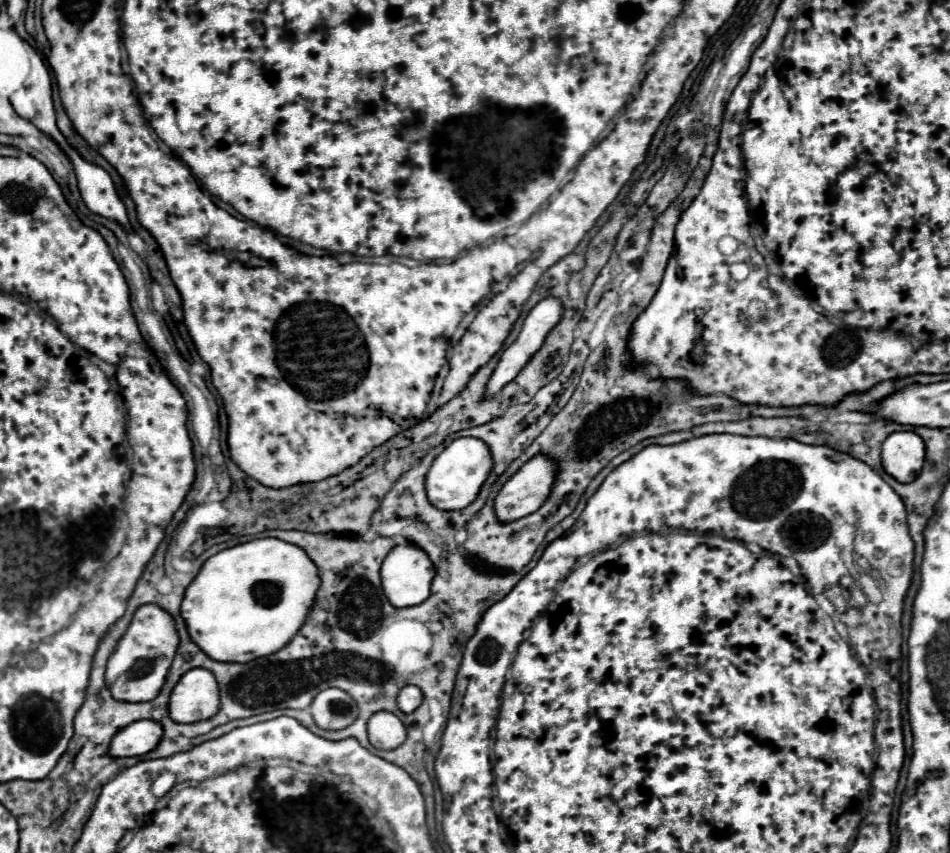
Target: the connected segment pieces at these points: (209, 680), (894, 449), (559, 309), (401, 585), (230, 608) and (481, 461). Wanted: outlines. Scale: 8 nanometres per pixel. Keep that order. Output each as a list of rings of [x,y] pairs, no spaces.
[[[190,669],[170,697],[170,717],[176,723],[198,723],[220,711],[220,689],[208,669]]]
[[[914,431],[888,435],[882,445],[882,468],[900,483],[914,481],[924,465],[924,441]]]
[[[546,297],[542,299],[524,319],[522,331],[518,335],[518,339],[502,353],[498,367],[494,369],[488,385],[486,385],[486,397],[494,397],[504,385],[508,385],[510,381],[516,379],[516,375],[526,367],[526,363],[532,359],[532,353],[536,353],[536,349],[540,349],[540,345],[544,345],[544,337],[548,337],[548,329],[552,329],[552,325],[556,325],[556,321],[560,321],[560,313],[564,313],[564,307],[560,303],[560,299],[556,297]]]
[[[400,543],[386,555],[380,573],[382,573],[382,589],[388,597],[388,601],[394,607],[412,607],[412,605],[418,605],[428,599],[430,583],[432,583],[436,571],[434,571],[434,565],[432,565],[428,553],[422,547],[418,547],[414,543]]]
[[[252,539],[248,543],[240,543],[236,547],[224,549],[216,555],[212,555],[204,567],[198,571],[196,579],[190,583],[190,587],[184,593],[184,601],[182,601],[182,617],[186,619],[188,625],[188,633],[192,637],[192,641],[214,661],[224,661],[224,663],[244,663],[244,661],[254,661],[256,657],[266,657],[272,655],[276,651],[280,651],[284,645],[288,645],[288,641],[292,641],[292,637],[300,631],[300,625],[304,625],[304,621],[308,619],[308,609],[312,609],[312,605],[316,603],[316,589],[320,589],[320,571],[316,569],[316,565],[312,565],[312,559],[304,553],[304,549],[300,549],[298,545],[280,541],[280,539]]]
[[[460,437],[444,447],[444,451],[434,459],[426,475],[428,501],[442,511],[460,511],[468,507],[480,493],[482,485],[492,471],[492,453],[484,441],[476,437]]]

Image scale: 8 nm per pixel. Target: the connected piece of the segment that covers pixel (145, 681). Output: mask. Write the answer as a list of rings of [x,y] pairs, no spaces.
[[[142,605],[126,631],[118,641],[118,649],[108,659],[106,685],[114,699],[118,701],[152,701],[168,675],[172,657],[180,645],[180,635],[176,633],[174,617],[158,605]]]

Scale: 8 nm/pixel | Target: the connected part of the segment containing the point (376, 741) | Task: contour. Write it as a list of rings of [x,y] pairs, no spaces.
[[[380,711],[368,721],[368,737],[376,749],[396,749],[404,743],[406,729],[394,713]]]

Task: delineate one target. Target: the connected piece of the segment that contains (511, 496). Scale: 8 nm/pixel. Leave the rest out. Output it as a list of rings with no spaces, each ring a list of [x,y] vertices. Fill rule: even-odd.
[[[532,457],[498,493],[494,501],[496,517],[500,521],[516,521],[534,513],[552,493],[552,481],[556,481],[556,465],[548,457]]]

